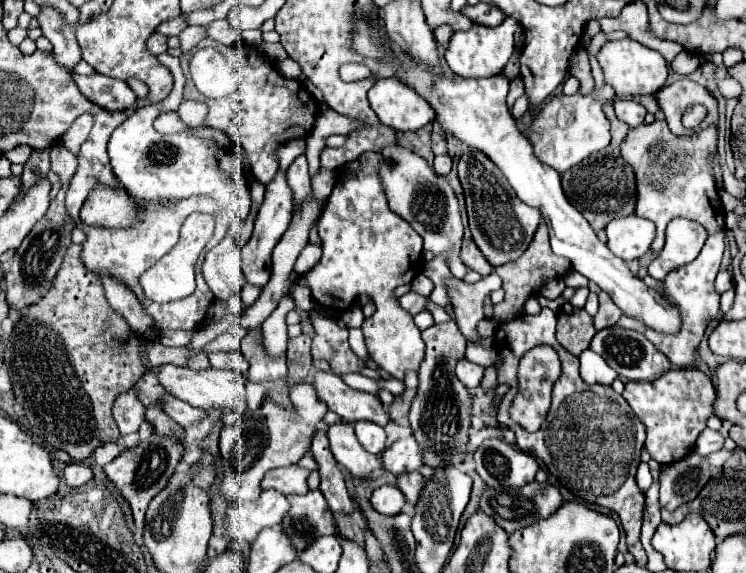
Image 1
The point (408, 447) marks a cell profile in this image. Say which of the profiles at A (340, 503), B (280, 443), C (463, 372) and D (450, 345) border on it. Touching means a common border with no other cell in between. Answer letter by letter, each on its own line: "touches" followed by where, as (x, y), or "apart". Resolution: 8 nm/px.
A: apart
B: apart
C: apart
D: touches (420, 446)

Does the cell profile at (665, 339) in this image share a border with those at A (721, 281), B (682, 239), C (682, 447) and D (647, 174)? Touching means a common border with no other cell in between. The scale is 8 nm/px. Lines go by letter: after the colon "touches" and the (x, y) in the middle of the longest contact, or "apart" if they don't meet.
A: touches (714, 283)
B: touches (689, 262)
C: touches (680, 368)
D: touches (715, 233)

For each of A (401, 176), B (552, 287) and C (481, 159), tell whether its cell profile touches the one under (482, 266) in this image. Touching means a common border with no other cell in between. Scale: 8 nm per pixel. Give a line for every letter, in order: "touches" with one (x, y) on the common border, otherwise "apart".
A: touches (460, 256)
B: apart
C: touches (482, 253)

